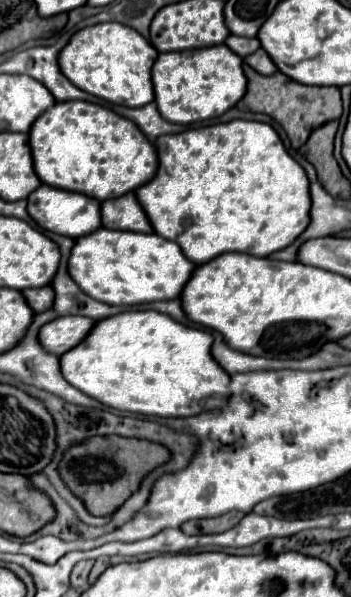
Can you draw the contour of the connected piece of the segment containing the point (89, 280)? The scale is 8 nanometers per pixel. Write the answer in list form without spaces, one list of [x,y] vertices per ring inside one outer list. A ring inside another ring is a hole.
[[[107,228],[75,240],[69,260],[69,274],[79,288],[87,296],[113,306],[175,300],[193,276],[193,270],[195,264],[183,250],[159,234],[131,234]]]

